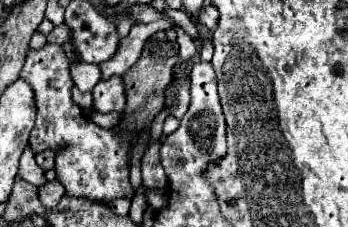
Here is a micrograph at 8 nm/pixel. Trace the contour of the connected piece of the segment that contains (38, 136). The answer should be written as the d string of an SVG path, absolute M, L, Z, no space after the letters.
M44 45L38 51L28 51L20 77L30 83L36 101L36 123L30 133L30 147L34 153L54 149L56 178L64 185L68 197L84 197L90 201L110 203L118 197L132 197L128 181L128 147L132 133L118 137L90 121L82 109L72 101L72 77L68 71L70 59L58 45Z

